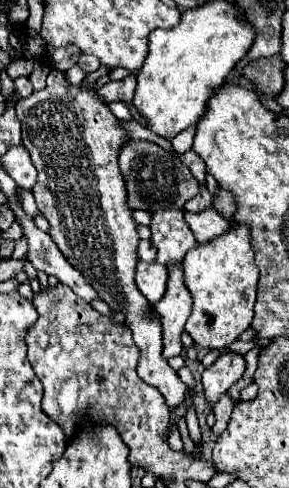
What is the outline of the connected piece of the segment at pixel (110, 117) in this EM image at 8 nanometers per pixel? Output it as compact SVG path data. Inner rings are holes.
M52 70L46 80L46 88L40 92L34 92L30 98L24 98L16 102L16 112L22 122L22 140L24 148L30 152L32 162L38 170L38 182L32 188L32 194L36 198L38 210L46 216L50 222L50 236L58 244L60 252L66 256L66 260L86 276L86 282L98 292L100 300L104 300L108 306L112 306L114 312L122 312L126 316L124 324L132 328L132 336L136 346L140 348L140 360L138 360L138 376L150 384L156 386L164 398L166 404L180 406L186 398L186 384L178 378L176 370L170 368L166 358L162 356L162 322L160 316L154 316L156 310L152 304L146 304L146 298L142 292L138 292L134 282L134 270L138 264L136 246L140 242L136 234L136 222L132 220L132 210L126 204L126 188L124 180L118 168L118 150L122 142L128 138L126 132L120 128L116 116L108 110L106 104L94 94L94 90L84 90L80 86L70 86L64 80L64 72Z

